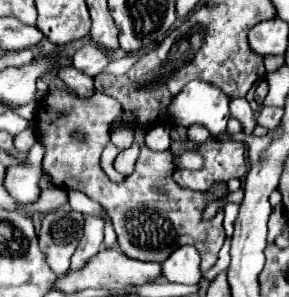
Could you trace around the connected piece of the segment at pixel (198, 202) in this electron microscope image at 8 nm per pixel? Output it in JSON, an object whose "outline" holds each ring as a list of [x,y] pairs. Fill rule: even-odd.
{"outline":[[[50,89],[36,109],[36,135],[42,139],[46,149],[44,171],[52,177],[56,187],[66,191],[78,189],[108,209],[116,225],[120,249],[128,257],[162,263],[178,245],[188,243],[194,245],[202,255],[202,271],[206,273],[214,267],[226,233],[222,227],[224,211],[218,211],[218,215],[210,221],[202,221],[202,211],[210,201],[226,197],[226,187],[218,185],[212,189],[212,193],[204,195],[176,185],[172,179],[172,155],[166,153],[170,151],[168,125],[158,125],[146,133],[148,149],[144,149],[134,173],[126,177],[122,185],[112,183],[100,167],[100,155],[102,149],[110,143],[110,123],[120,115],[120,109],[120,103],[104,93],[94,93],[92,97],[82,99],[68,93],[66,89]],[[74,133],[80,133],[82,139],[74,139]],[[150,149],[164,153],[152,153]]]}

